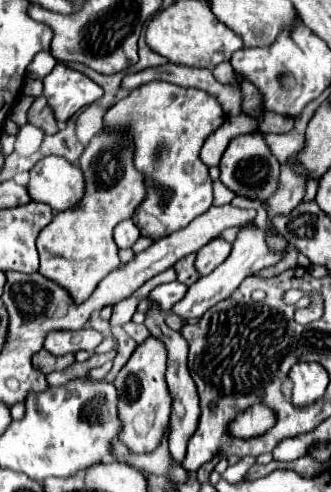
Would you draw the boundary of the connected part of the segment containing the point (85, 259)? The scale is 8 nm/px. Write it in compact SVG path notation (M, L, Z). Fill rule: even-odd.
M100 131L80 157L80 169L86 177L86 197L78 207L60 211L52 223L38 235L40 269L46 279L62 285L76 303L90 297L94 287L110 271L118 269L118 245L112 239L114 227L130 219L144 199L144 175L132 165L132 143L120 133Z

